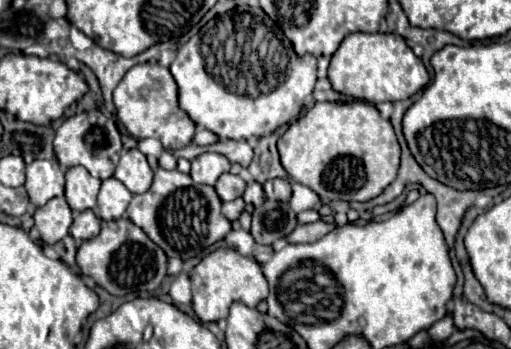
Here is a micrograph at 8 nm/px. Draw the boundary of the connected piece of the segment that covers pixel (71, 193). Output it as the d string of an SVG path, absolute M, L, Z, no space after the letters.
M76 166L66 172L66 200L74 214L94 208L98 190L100 190L100 180L88 176L84 168Z

